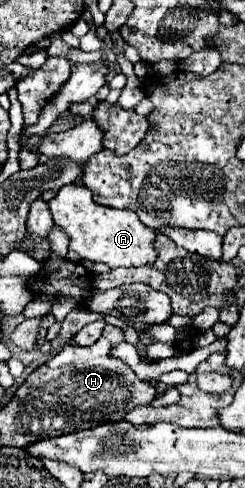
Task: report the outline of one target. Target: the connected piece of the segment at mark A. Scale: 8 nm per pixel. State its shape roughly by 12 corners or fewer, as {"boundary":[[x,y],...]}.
{"boundary":[[66,184],[48,204],[80,258],[110,268],[156,260],[156,232]]}

